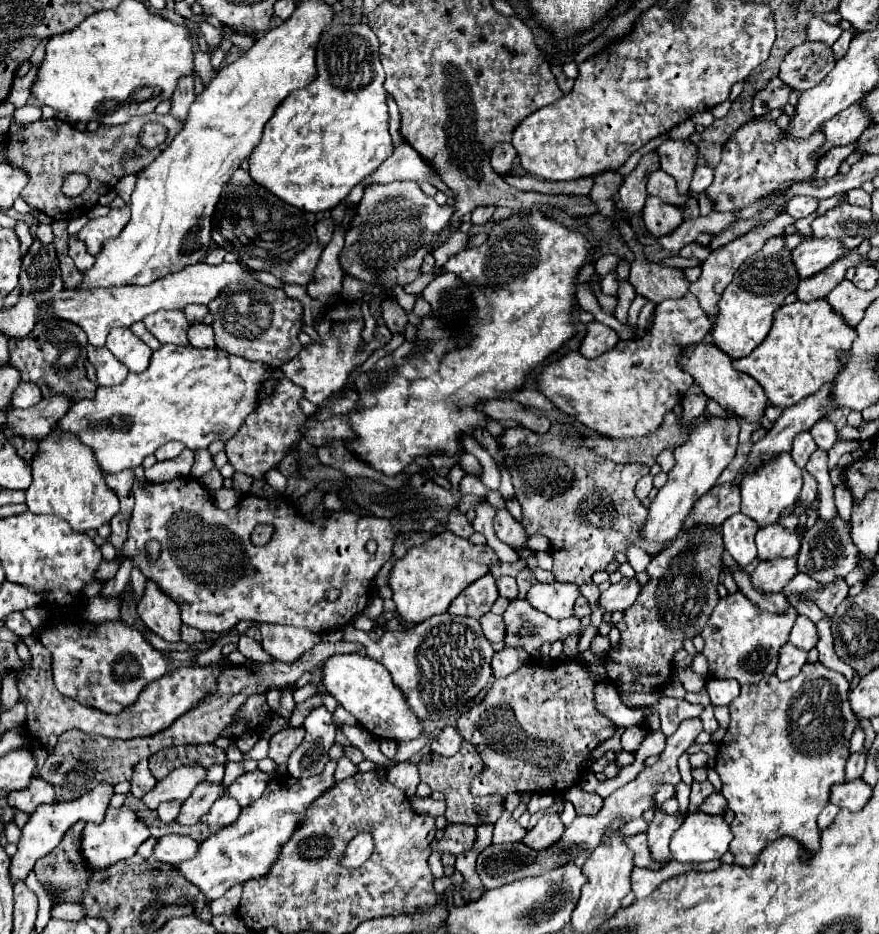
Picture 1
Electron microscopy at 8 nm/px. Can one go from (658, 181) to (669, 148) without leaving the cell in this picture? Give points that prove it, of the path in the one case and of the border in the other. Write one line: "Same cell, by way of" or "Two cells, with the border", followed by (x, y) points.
Two cells, with the border (660, 168), (665, 173), (671, 175), (673, 179), (675, 179), (678, 194), (686, 195), (690, 193)

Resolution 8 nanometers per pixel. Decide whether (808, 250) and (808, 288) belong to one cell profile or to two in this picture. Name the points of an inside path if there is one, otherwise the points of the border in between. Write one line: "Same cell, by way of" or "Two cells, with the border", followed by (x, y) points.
Two cells, with the border (800, 279), (813, 278), (813, 275), (817, 275), (819, 271), (824, 271), (829, 265), (832, 265), (837, 259), (848, 253), (848, 250)

